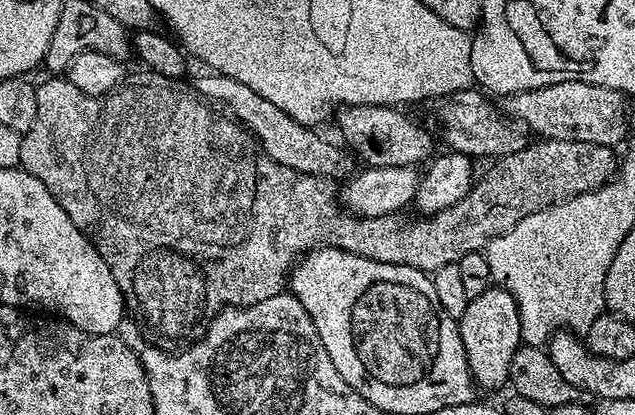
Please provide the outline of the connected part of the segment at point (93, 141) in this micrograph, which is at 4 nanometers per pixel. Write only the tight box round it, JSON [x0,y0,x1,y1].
[18,72,618,352]

